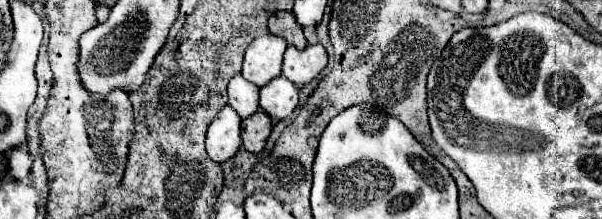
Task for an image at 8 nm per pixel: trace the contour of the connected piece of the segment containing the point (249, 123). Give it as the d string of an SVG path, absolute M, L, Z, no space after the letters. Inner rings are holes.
M257 111L255 115L247 117L241 121L241 137L243 137L243 147L249 153L261 153L267 137L271 133L271 117L263 111Z

